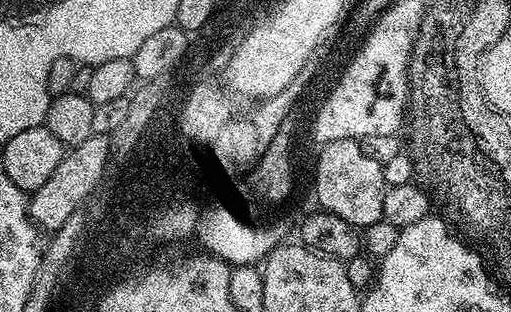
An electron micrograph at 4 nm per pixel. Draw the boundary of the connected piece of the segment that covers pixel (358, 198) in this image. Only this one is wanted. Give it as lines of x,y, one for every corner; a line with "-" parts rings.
354,138
329,141
320,147
315,170
315,198
333,216
341,216
350,226
364,228
383,220
383,165
380,159
364,156

